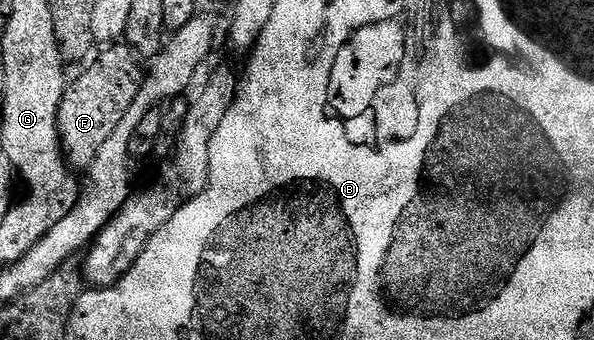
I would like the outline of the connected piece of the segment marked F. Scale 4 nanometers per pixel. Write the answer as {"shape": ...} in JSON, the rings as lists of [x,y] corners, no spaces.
{"shape":[[[113,43],[106,46],[103,53],[73,82],[66,86],[60,101],[57,116],[57,132],[62,153],[70,162],[77,162],[81,167],[93,161],[99,143],[115,131],[116,124],[123,119],[123,114],[134,102],[142,80],[139,69],[139,57],[125,43]]]}

